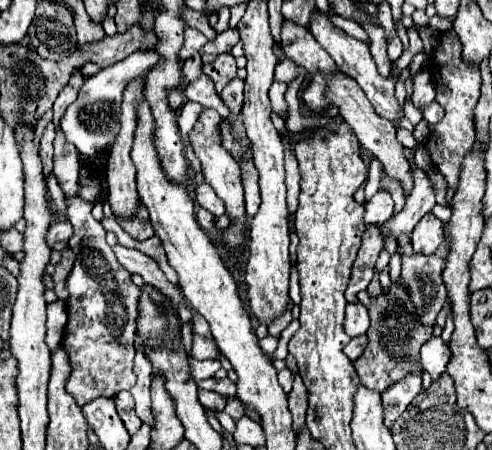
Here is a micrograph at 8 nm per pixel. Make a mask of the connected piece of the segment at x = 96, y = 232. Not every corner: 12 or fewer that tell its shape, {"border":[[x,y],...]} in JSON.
{"border":[[54,102],[54,174],[74,226],[66,280],[68,394],[80,406],[136,382],[140,288],[118,266]]}

